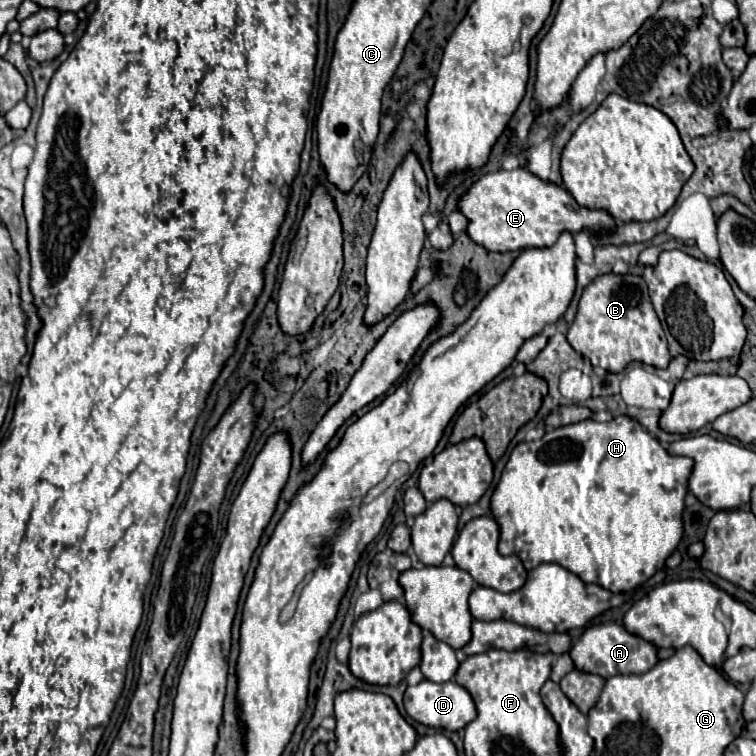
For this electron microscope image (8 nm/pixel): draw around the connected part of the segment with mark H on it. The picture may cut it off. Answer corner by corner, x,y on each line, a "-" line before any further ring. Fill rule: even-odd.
618,416
612,422
582,420
582,422
568,424
568,426
556,428
552,432
546,432
536,442
520,442
510,452
510,458
506,462
502,478
500,478
500,482
498,482
498,486
492,494
492,500
490,500
492,516
494,516
494,520
500,528
498,552
502,556
516,554
524,562
526,570
532,570
542,562
554,562
554,564
560,564
560,566
568,568
568,572
580,576
584,582
600,584
602,588
606,588
610,592
630,592
638,584
646,582
652,574
662,570
666,558
672,554
672,552
630,552
630,546
632,544
678,544
680,538
682,538
682,510
684,510
684,496
688,492
688,476
692,472
692,464
694,464
692,458
668,454
658,444
658,440
654,440
636,420
632,420
628,416

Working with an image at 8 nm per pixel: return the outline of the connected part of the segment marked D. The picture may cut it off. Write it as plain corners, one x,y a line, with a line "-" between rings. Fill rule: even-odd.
422,680
416,686
408,686
404,692
404,710
412,720
416,720
424,726
450,730
450,732
464,728
468,722
472,722
476,718
476,706
474,706
472,696
468,694
466,688
462,688
454,680
442,682
442,684

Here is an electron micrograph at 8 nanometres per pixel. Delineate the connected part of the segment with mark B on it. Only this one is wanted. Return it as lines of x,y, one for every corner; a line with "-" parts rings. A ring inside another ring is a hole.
604,274
604,276
596,278
590,286
586,286
580,306
578,306
576,320
568,332
568,342
572,344
572,348
578,354
588,358
592,362
592,366
600,366
606,372
622,372
630,362
644,362
644,364
650,364
656,368
666,368
670,362
668,342
666,342
664,330
662,330
662,324
652,308
648,288
646,288
646,282
642,280
642,276

